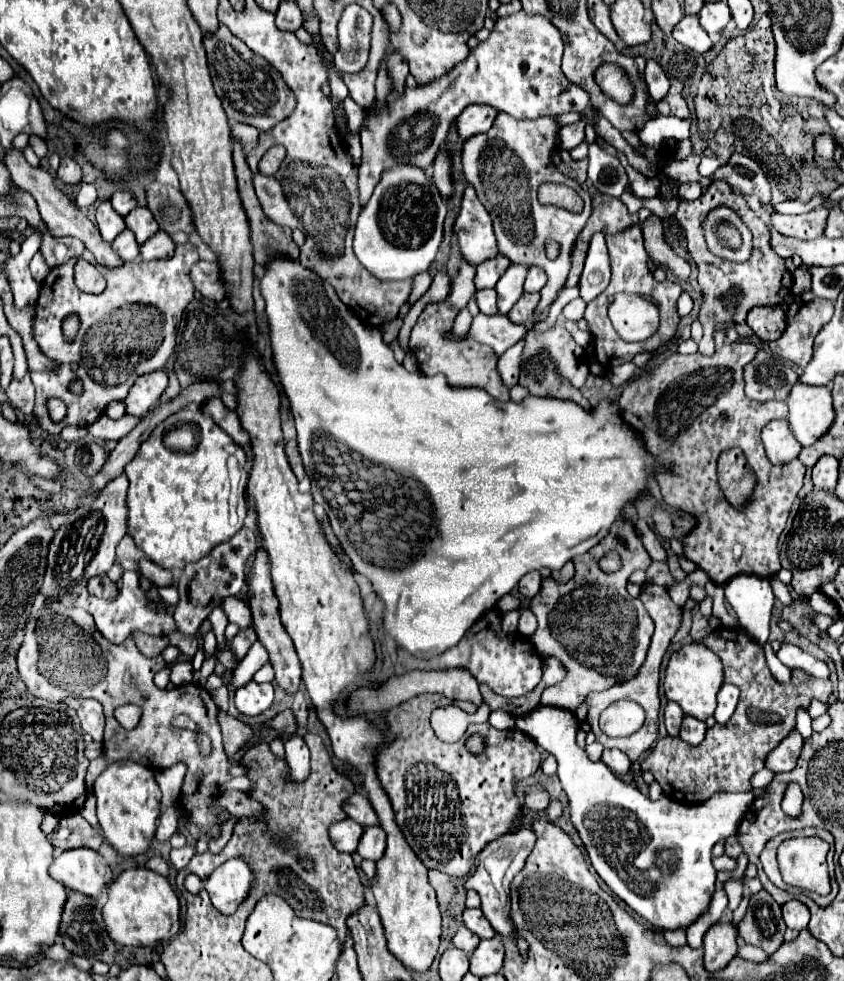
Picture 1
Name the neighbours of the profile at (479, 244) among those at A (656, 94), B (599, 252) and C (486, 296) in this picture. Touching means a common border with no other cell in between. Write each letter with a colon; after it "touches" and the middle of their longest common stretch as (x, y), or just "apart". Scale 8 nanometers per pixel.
A: apart
B: apart
C: apart

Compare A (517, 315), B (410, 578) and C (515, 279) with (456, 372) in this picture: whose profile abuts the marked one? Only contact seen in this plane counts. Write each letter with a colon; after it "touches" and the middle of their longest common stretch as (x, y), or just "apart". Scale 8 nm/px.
A: apart
B: touches (464, 387)
C: apart

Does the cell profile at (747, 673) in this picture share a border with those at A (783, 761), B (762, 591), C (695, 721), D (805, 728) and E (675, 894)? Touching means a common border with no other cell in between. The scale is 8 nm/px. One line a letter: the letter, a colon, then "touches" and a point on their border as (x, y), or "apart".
A: touches (777, 746)
B: touches (750, 636)
C: touches (718, 658)
D: touches (795, 714)
E: touches (706, 799)

